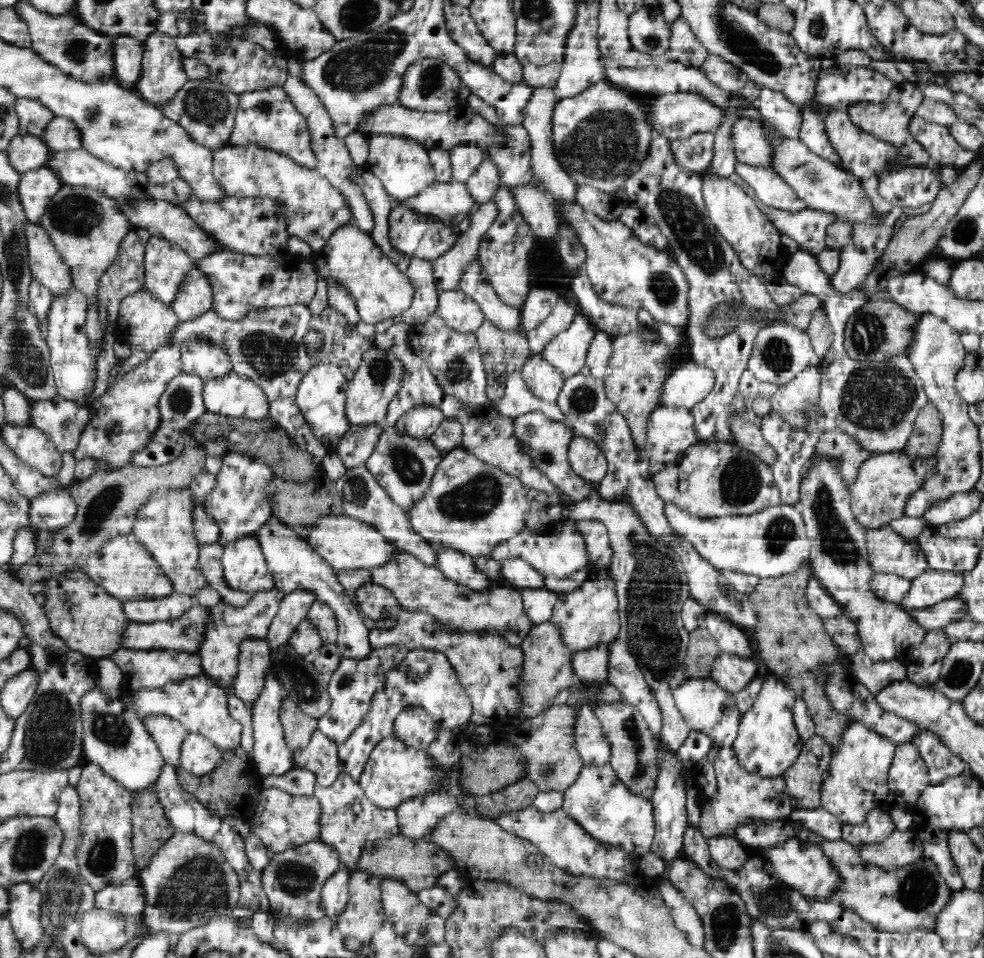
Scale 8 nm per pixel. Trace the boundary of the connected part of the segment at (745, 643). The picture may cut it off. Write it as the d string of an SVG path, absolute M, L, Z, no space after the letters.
M706 611L704 626L716 639L721 652L735 654L741 658L752 658L754 661L754 650L750 648L750 642L739 626L709 611Z

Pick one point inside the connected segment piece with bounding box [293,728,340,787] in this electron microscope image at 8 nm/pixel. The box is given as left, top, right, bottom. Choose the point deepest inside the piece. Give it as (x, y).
(320, 756)

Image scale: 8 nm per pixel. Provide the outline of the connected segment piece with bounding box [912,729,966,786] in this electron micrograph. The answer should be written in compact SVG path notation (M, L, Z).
M925 729L912 740L912 743L918 747L925 760L931 779L930 785L936 786L948 778L966 772L964 761L960 760L958 755L952 754L933 732Z

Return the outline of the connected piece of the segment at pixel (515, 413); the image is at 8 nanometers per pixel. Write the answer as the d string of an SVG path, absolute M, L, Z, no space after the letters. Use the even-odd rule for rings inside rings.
M512 372L508 376L504 392L494 405L504 418L515 419L529 412L540 411L550 420L561 422L563 419L563 414L556 402L544 402L529 392L520 372Z

